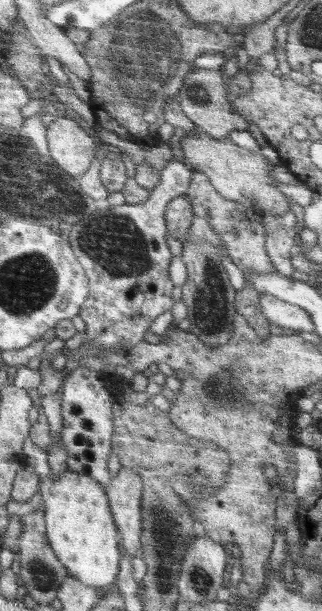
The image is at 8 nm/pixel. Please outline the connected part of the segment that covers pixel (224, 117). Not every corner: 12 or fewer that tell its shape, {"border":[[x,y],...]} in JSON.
{"border":[[197,68],[177,93],[183,113],[217,139],[250,124],[221,70]]}

